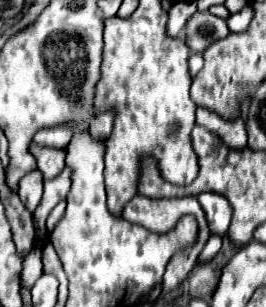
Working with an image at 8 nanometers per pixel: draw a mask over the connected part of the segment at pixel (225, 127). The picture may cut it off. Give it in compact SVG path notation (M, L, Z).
M196 110L196 124L208 128L214 136L220 136L224 142L232 142L232 148L246 148L248 146L248 134L244 122L226 122L218 114L210 110Z

